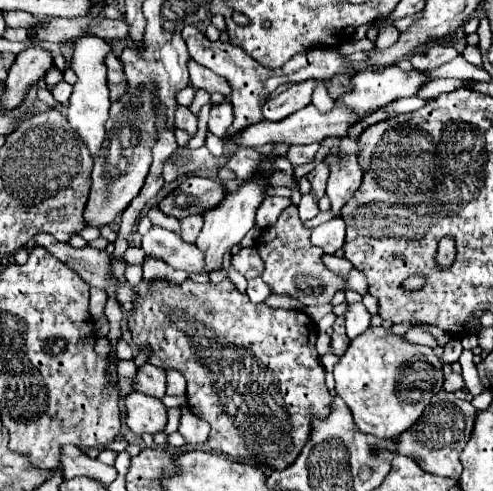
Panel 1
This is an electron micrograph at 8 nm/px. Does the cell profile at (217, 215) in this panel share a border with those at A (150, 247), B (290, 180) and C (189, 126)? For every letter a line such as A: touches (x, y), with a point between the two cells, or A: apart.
A: touches (203, 255)
B: touches (274, 169)
C: apart

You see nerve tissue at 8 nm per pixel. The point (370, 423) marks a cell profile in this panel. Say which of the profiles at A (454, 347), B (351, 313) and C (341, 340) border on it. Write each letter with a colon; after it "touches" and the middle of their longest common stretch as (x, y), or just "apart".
A: touches (439, 357)
B: touches (362, 332)
C: touches (346, 348)

